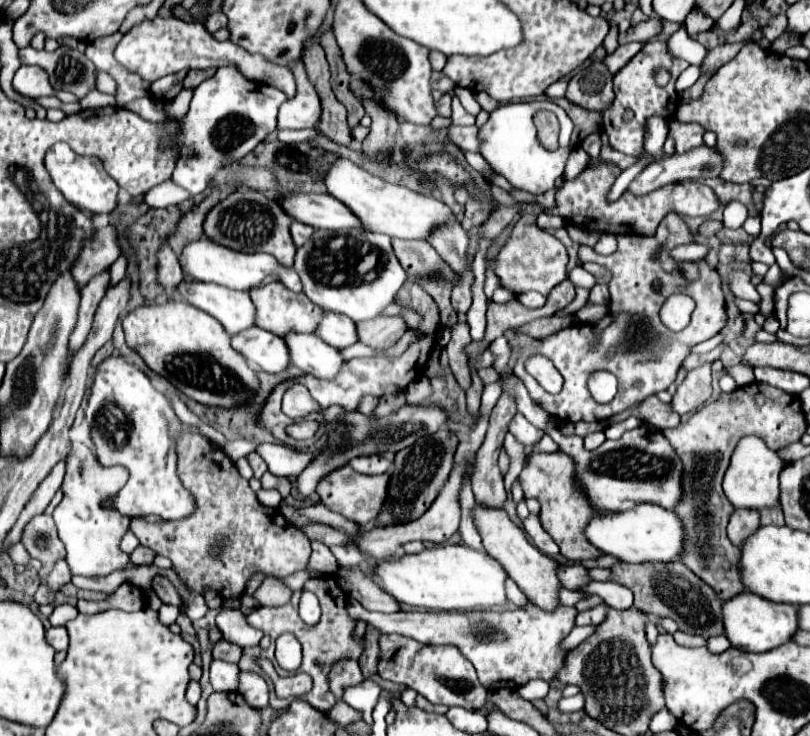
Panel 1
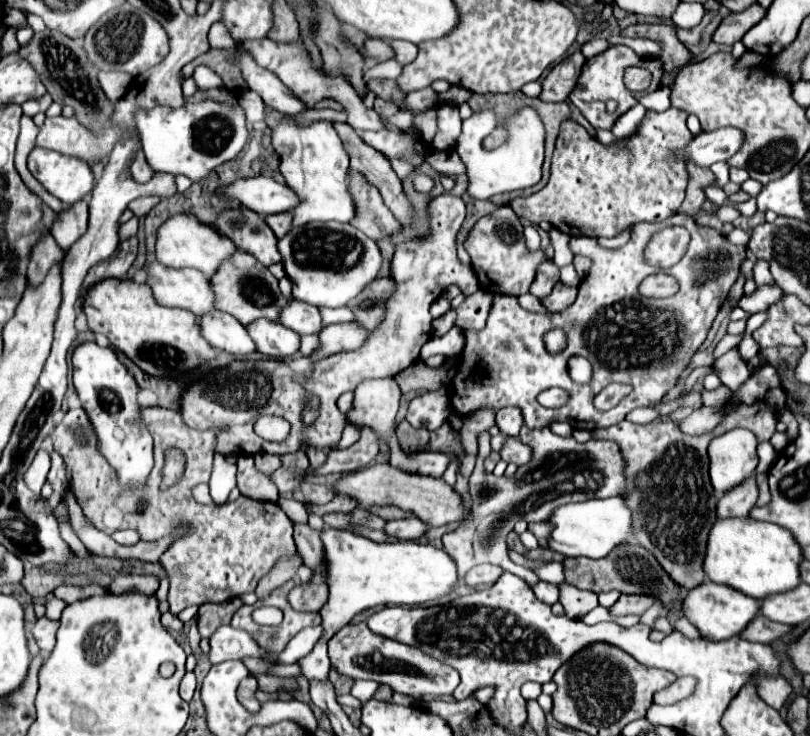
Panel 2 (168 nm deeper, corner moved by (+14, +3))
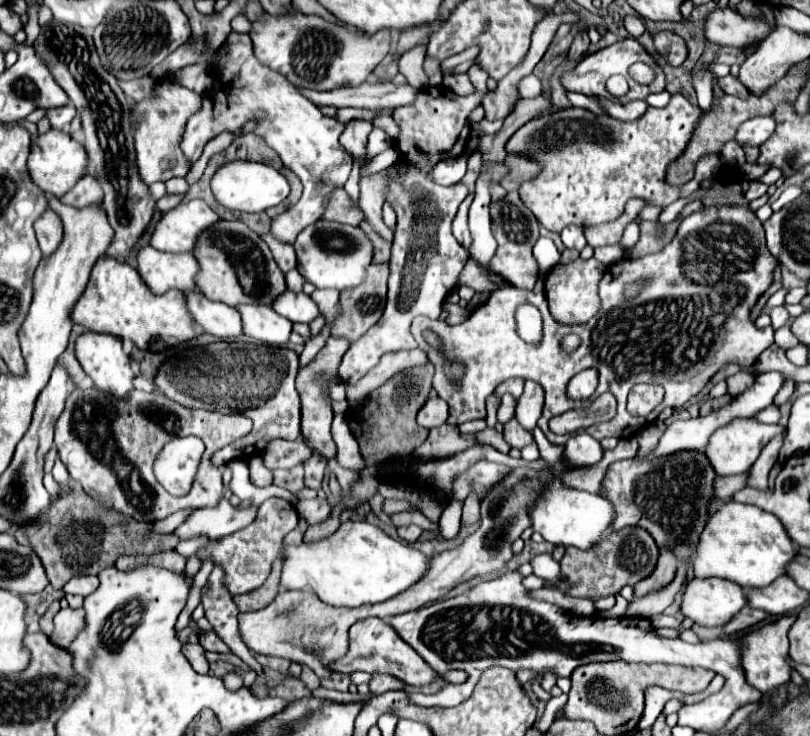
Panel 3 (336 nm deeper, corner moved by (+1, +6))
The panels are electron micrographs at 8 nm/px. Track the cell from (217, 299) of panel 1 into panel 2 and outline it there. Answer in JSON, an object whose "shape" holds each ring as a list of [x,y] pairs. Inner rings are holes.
{"shape":[[[151,263],[147,269],[147,283],[153,289],[153,295],[157,303],[169,305],[169,307],[181,307],[187,311],[193,311],[195,317],[201,319],[201,315],[207,315],[209,311],[215,311],[213,307],[213,289],[209,287],[209,279],[201,275],[197,269],[169,269],[163,267],[161,263]]]}

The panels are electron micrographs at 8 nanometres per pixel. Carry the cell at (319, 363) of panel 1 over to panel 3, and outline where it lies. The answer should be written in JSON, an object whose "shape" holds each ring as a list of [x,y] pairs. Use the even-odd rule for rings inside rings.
{"shape":[[[244,304],[242,308],[236,308],[242,316],[242,332],[258,342],[270,344],[270,346],[286,346],[292,322],[280,314],[276,314],[272,308],[266,306],[254,306]]]}

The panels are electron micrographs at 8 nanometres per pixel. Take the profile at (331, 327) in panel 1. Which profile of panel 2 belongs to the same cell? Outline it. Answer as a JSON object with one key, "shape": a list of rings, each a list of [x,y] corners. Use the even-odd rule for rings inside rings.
{"shape":[[[295,299],[281,311],[279,323],[283,323],[299,335],[319,335],[323,329],[319,309]]]}

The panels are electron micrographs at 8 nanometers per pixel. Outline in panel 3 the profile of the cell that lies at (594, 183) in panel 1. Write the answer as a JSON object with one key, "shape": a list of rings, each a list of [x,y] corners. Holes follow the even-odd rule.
{"shape":[[[674,94],[668,106],[648,108],[634,122],[622,122],[604,114],[598,116],[586,108],[568,108],[550,116],[532,118],[506,142],[508,154],[526,156],[540,164],[540,172],[534,178],[522,182],[518,188],[520,196],[524,196],[522,202],[534,212],[546,230],[558,234],[570,224],[592,226],[616,220],[630,198],[644,198],[652,206],[668,206],[678,200],[680,190],[666,184],[666,168],[684,152],[700,114],[702,110],[698,106],[692,106],[684,96]]]}

